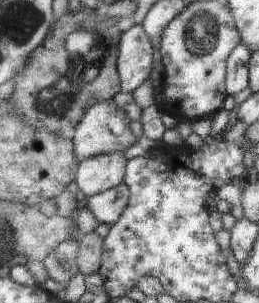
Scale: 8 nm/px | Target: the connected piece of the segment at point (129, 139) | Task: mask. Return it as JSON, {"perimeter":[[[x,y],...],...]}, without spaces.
{"perimeter":[[[113,101],[91,105],[86,117],[82,119],[81,125],[72,135],[76,147],[76,158],[80,165],[88,159],[125,151],[137,145],[141,137],[130,132],[132,122],[125,112],[125,107],[117,107],[117,105],[113,105]]]}

